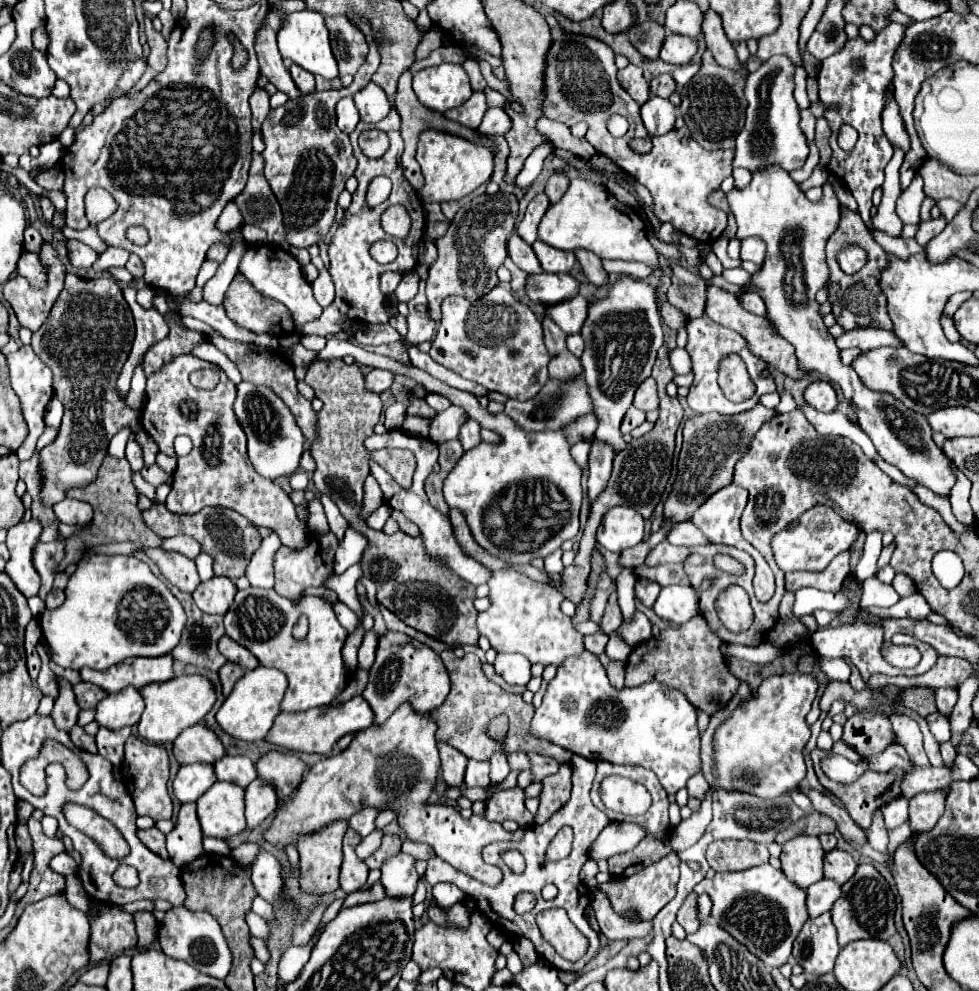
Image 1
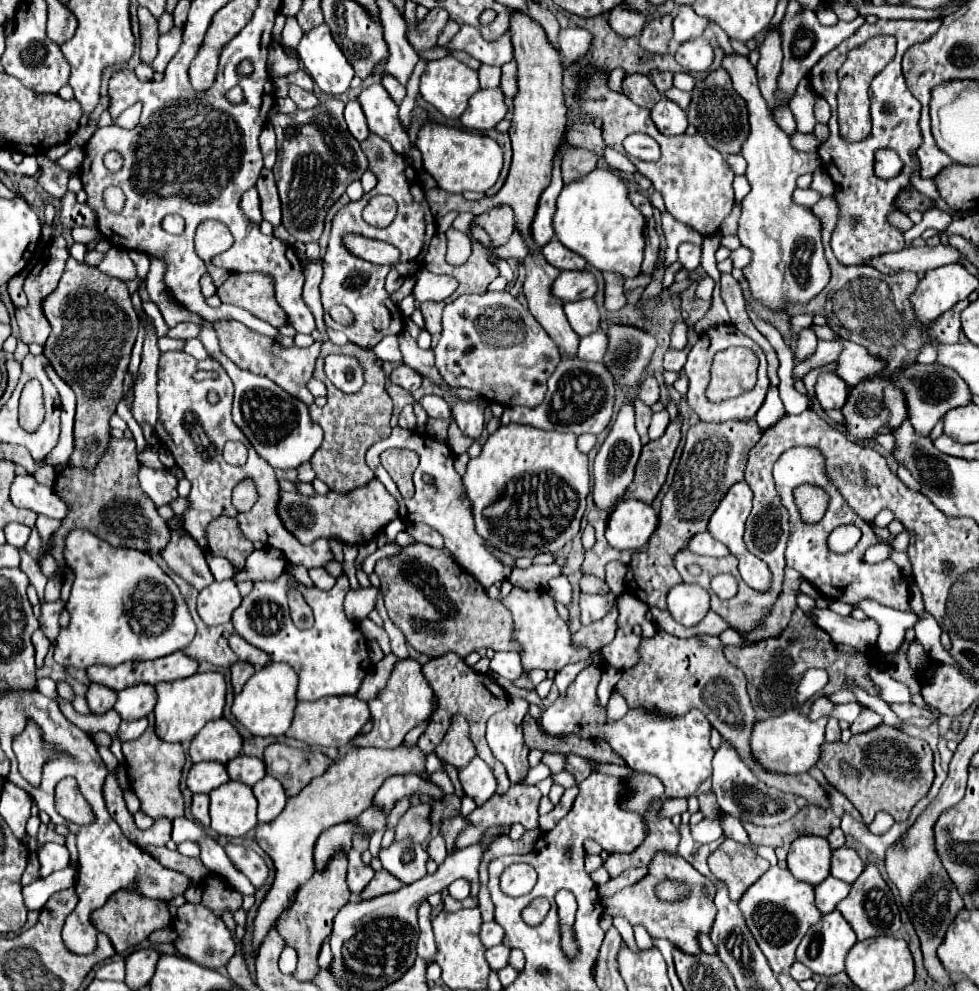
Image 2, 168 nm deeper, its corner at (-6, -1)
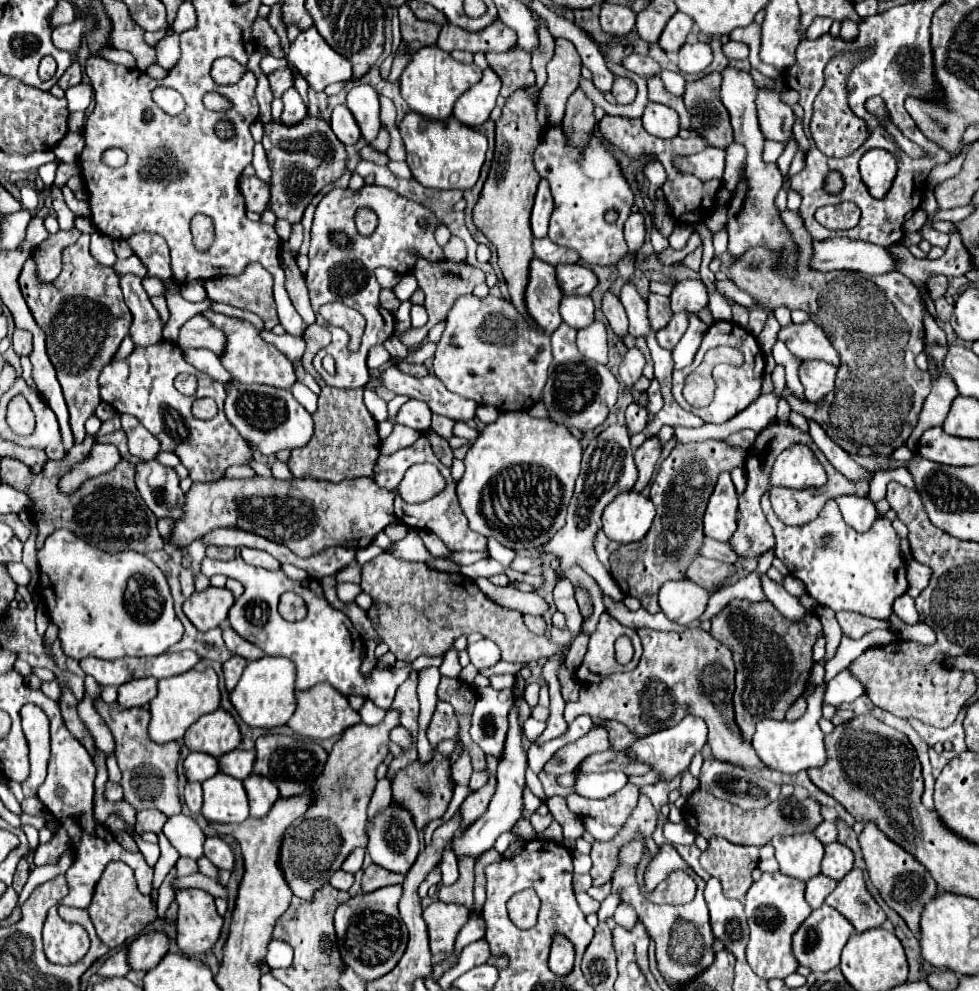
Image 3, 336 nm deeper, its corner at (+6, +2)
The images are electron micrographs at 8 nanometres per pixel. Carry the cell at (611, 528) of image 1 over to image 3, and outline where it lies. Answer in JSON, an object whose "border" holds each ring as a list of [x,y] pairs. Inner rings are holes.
{"border":[[[628,491],[606,505],[602,513],[602,529],[612,541],[634,543],[646,535],[654,515],[656,509],[648,497]]]}

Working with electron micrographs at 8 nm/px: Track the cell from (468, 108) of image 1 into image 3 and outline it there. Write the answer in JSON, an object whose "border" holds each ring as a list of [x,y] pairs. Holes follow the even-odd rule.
{"border":[[[488,67],[482,75],[482,79],[470,87],[454,105],[454,117],[468,125],[478,127],[484,121],[488,121],[490,111],[496,105],[496,97],[500,93],[500,79],[498,75]]]}

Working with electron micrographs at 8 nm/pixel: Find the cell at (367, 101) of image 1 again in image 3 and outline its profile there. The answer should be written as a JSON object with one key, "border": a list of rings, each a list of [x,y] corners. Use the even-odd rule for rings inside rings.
{"border":[[[362,83],[354,85],[348,91],[348,109],[352,111],[362,137],[372,143],[378,137],[380,131],[380,103],[378,103],[378,93],[374,87]]]}

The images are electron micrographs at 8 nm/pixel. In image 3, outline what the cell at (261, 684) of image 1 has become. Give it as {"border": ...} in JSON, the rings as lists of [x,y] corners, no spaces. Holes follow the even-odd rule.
{"border":[[[262,657],[258,661],[252,661],[246,665],[246,671],[242,673],[238,685],[234,691],[230,691],[230,701],[242,721],[250,727],[262,727],[272,729],[286,725],[296,709],[294,699],[294,663],[286,657]]]}

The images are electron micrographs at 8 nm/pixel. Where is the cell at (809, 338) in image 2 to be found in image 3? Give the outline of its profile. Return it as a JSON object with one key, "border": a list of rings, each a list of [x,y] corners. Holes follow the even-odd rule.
{"border":[[[777,365],[771,374],[771,378],[774,384],[774,390],[776,391],[777,395],[780,395],[783,389],[786,387],[786,379],[785,379],[785,370],[784,367],[781,365]]]}

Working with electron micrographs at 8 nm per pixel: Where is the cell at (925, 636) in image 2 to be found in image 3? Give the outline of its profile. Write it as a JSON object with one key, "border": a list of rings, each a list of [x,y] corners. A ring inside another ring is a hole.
{"border":[[[904,595],[896,605],[894,605],[894,613],[900,617],[900,621],[904,621],[906,625],[916,625],[920,623],[918,611],[914,607],[914,599],[910,595]]]}

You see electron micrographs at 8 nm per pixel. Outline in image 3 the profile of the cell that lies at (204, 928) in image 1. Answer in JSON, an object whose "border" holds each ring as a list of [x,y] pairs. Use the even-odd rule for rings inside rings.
{"border":[[[184,889],[176,893],[176,945],[186,955],[206,953],[220,939],[222,917],[216,913],[214,897],[202,889]]]}

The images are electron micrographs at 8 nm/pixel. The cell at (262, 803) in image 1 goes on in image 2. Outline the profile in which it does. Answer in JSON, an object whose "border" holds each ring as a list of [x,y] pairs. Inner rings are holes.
{"border":[[[264,776],[254,784],[254,796],[258,800],[258,822],[272,822],[286,806],[284,788],[272,776]]]}

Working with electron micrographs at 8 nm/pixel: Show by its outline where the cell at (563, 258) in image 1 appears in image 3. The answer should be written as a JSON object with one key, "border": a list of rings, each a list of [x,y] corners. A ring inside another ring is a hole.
{"border":[[[548,237],[534,239],[534,255],[550,265],[562,265],[562,263],[578,263],[578,253],[570,251],[566,247],[560,247],[552,243]]]}

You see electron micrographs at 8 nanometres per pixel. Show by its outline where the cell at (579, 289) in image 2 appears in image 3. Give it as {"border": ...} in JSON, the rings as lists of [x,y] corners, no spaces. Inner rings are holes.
{"border":[[[558,265],[556,281],[564,295],[588,295],[596,287],[596,275],[582,265]]]}

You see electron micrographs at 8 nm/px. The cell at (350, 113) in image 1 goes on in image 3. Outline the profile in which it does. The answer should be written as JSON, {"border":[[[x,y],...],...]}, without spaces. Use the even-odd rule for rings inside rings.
{"border":[[[336,105],[332,111],[332,119],[330,119],[332,131],[336,133],[336,137],[344,143],[344,145],[356,145],[360,139],[360,129],[356,125],[356,119],[352,117],[350,109],[346,105]]]}

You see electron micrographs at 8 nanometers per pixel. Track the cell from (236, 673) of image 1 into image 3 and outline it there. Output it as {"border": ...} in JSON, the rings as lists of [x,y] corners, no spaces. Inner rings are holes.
{"border":[[[238,655],[230,657],[230,659],[222,665],[222,669],[224,669],[224,679],[226,679],[226,689],[228,689],[228,691],[232,691],[232,689],[236,687],[238,679],[240,679],[240,675],[242,675],[242,671],[244,671],[244,667],[246,667],[246,659],[242,659],[242,657],[238,657]]]}

